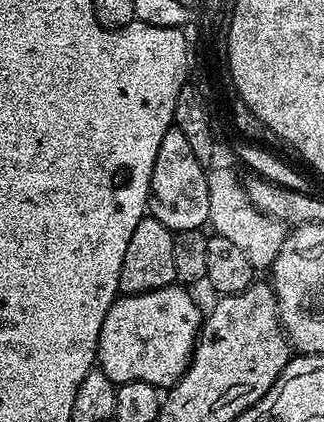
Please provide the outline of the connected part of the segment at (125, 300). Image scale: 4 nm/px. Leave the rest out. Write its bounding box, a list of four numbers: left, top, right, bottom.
[97,284,201,388]

